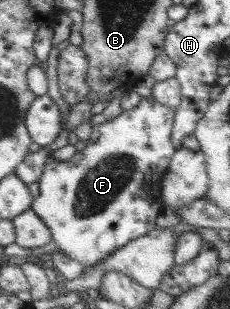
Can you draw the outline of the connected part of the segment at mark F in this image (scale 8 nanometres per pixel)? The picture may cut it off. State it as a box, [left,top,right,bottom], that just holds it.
[31,95,175,267]

